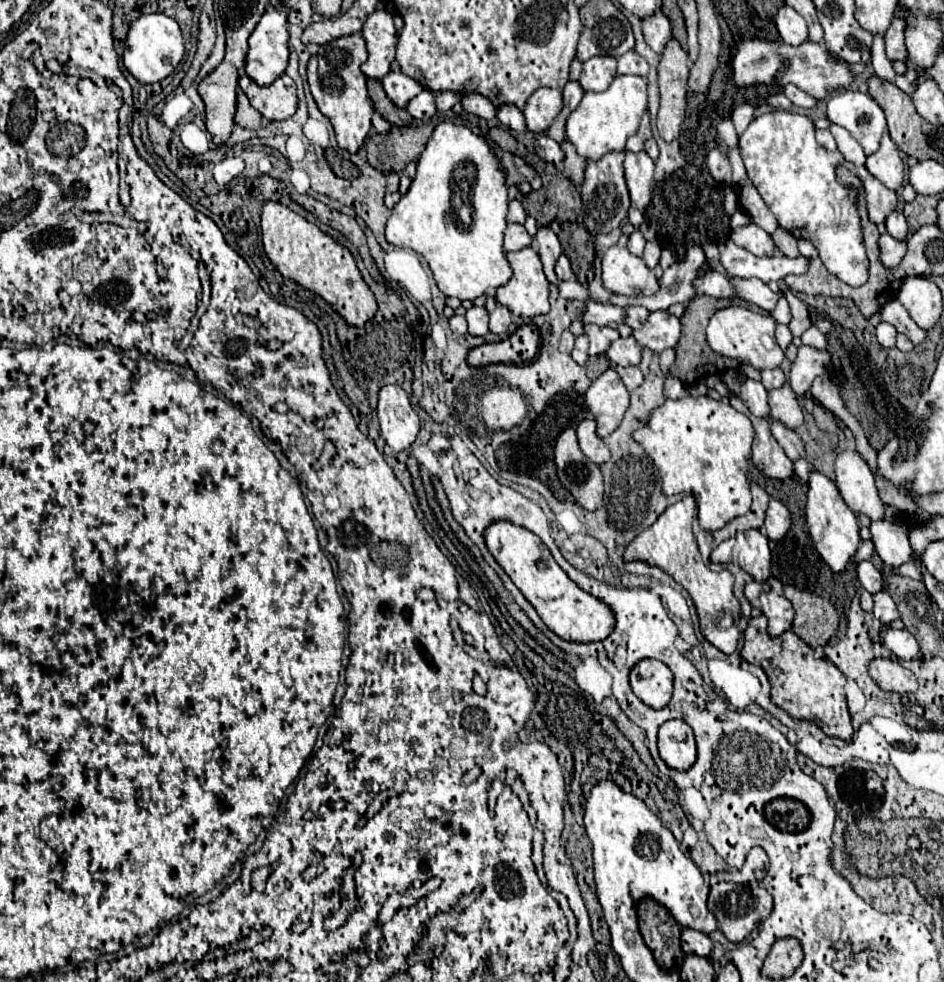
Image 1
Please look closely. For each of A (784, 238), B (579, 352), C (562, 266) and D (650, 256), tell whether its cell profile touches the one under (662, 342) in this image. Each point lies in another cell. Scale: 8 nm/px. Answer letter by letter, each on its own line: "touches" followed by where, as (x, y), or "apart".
A: apart
B: apart
C: apart
D: apart

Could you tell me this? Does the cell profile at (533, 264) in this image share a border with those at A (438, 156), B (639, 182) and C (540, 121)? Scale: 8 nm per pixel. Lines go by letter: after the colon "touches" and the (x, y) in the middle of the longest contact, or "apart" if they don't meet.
A: touches (511, 275)
B: apart
C: apart

